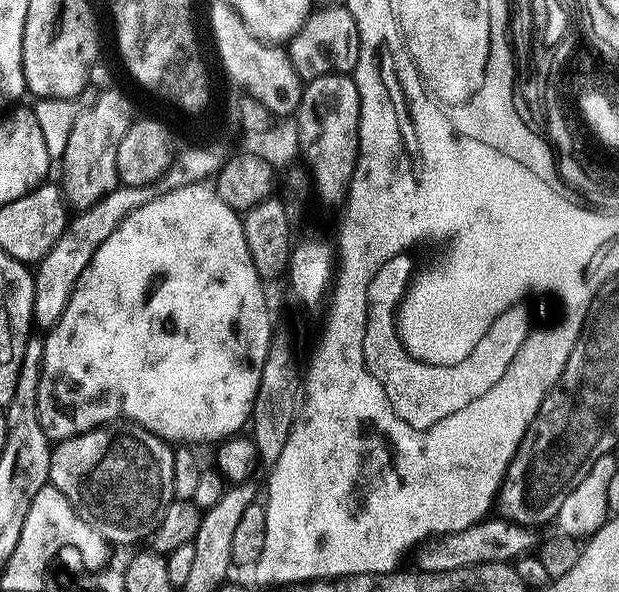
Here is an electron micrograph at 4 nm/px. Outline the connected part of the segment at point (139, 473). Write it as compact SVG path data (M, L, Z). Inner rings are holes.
M87 431L69 439L61 439L53 446L49 473L51 486L58 488L82 517L82 521L86 521L86 525L93 527L109 544L140 543L144 538L145 542L156 534L156 526L164 519L164 511L169 505L169 500L160 499L160 495L174 496L173 448L154 433L146 437L146 449L142 449L142 445L136 441L122 441L118 445L114 439L106 441L104 433L98 435ZM110 451L114 451L114 465L96 465Z

